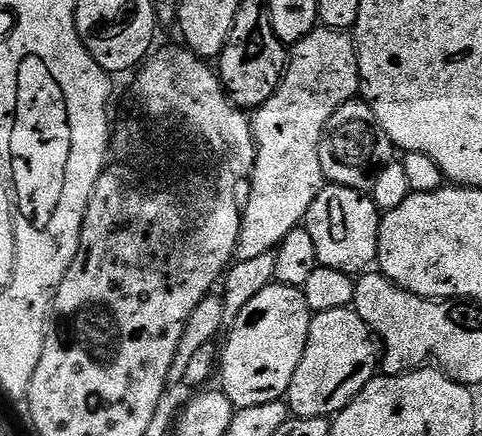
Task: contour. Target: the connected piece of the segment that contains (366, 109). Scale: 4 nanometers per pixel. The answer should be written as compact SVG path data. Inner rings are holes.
M361 97L345 102L328 120L320 140L320 168L327 183L361 192L373 187L376 176L389 162L395 161L396 147L374 121L372 108Z

